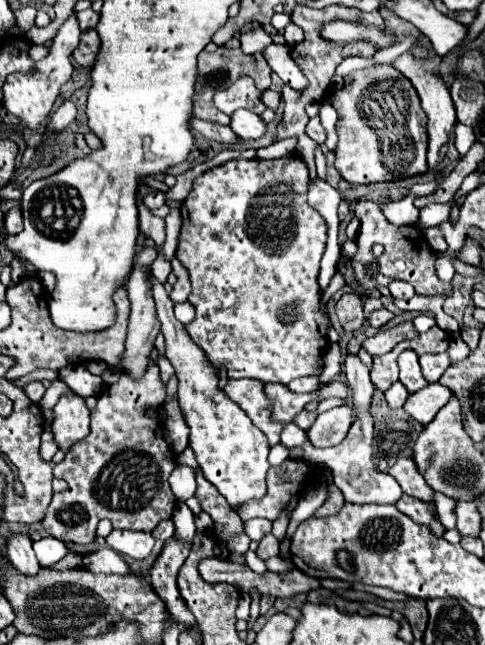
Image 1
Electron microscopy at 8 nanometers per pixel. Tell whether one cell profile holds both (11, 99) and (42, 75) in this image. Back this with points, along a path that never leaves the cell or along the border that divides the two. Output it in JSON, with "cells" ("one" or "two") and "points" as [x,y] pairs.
{"cells":"one","points":[[25,93]]}

